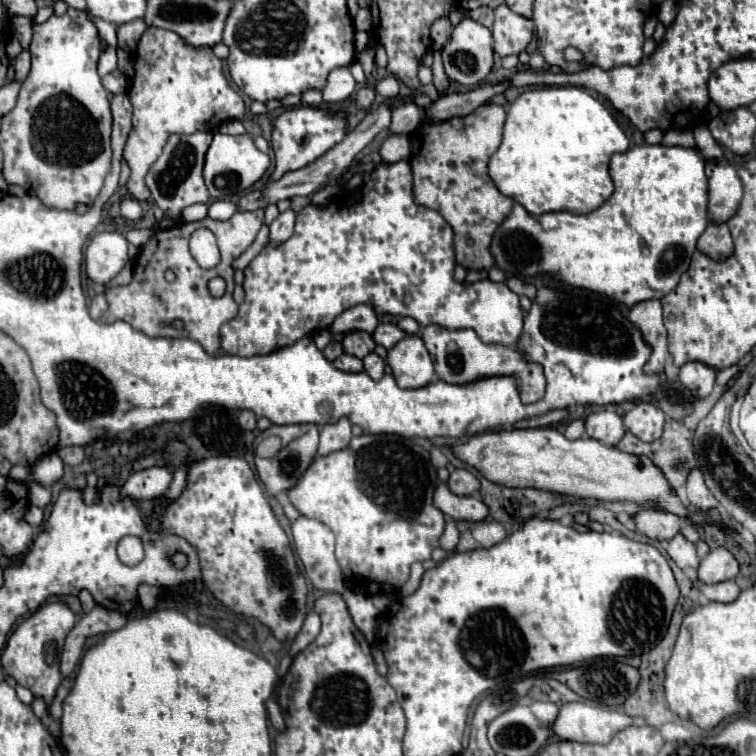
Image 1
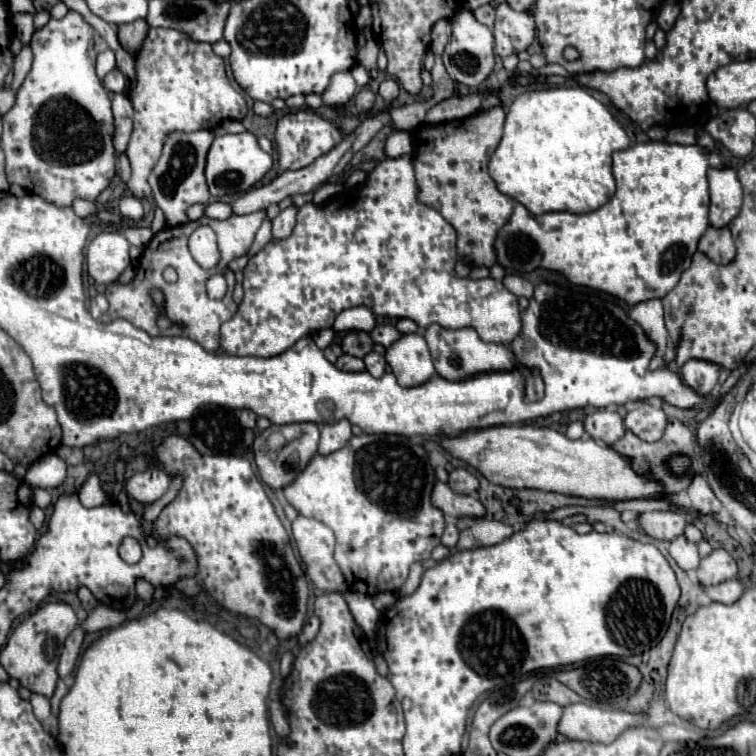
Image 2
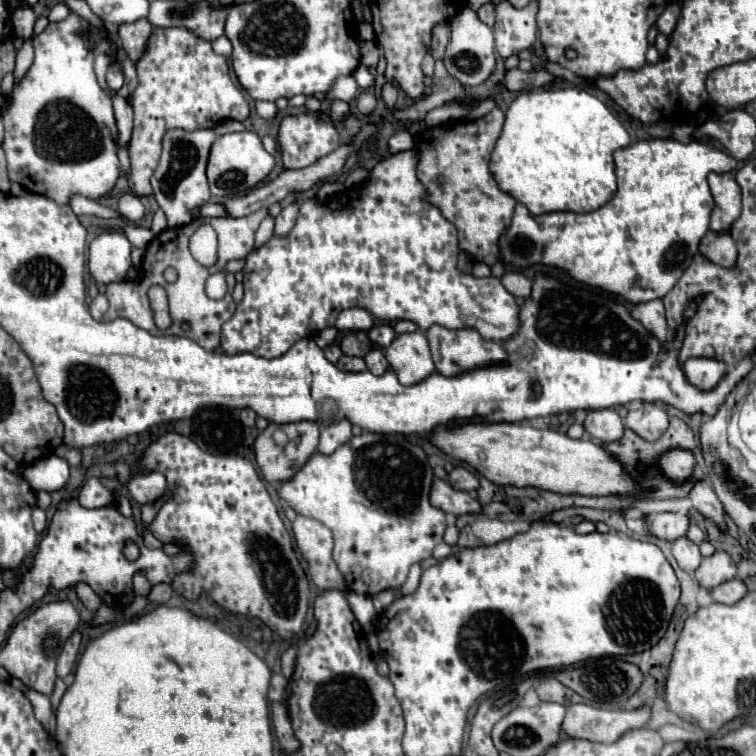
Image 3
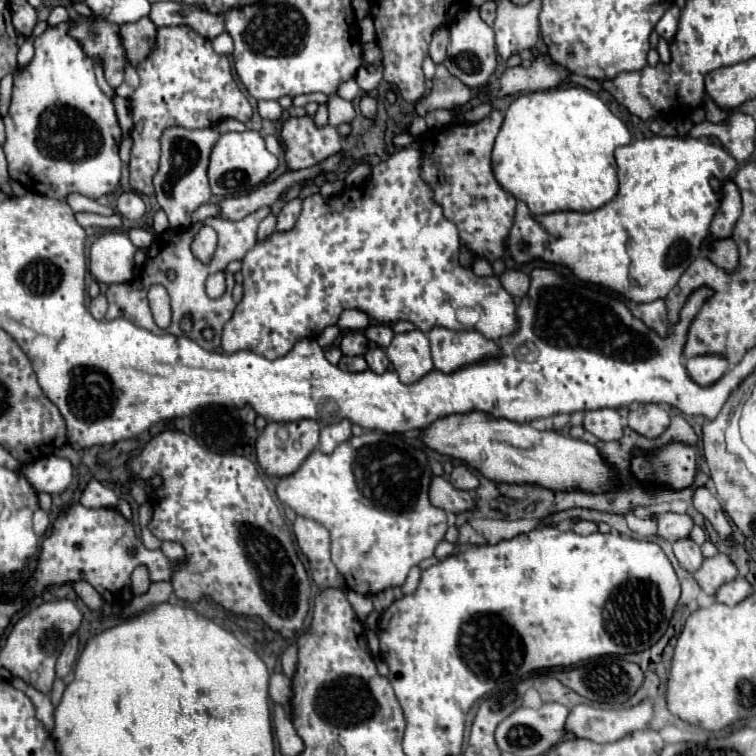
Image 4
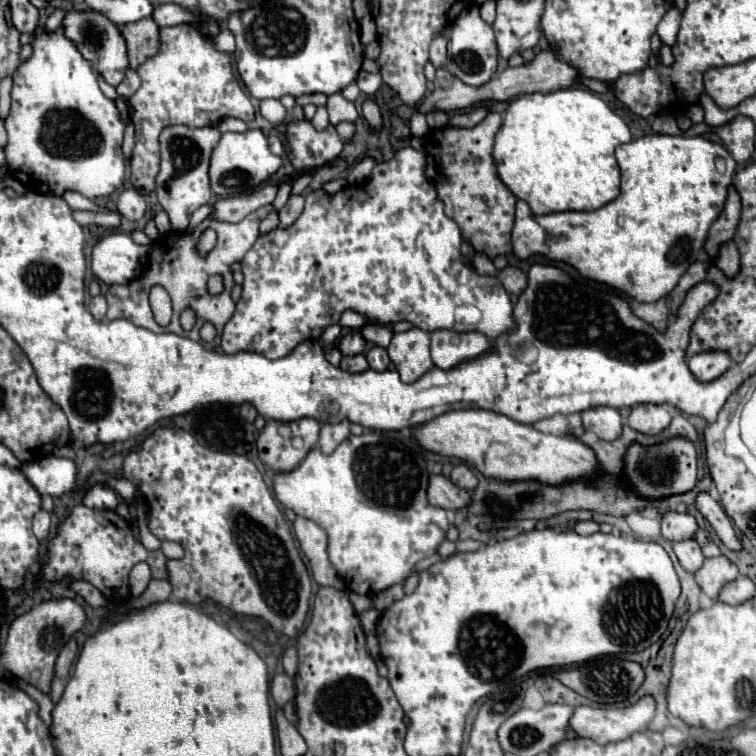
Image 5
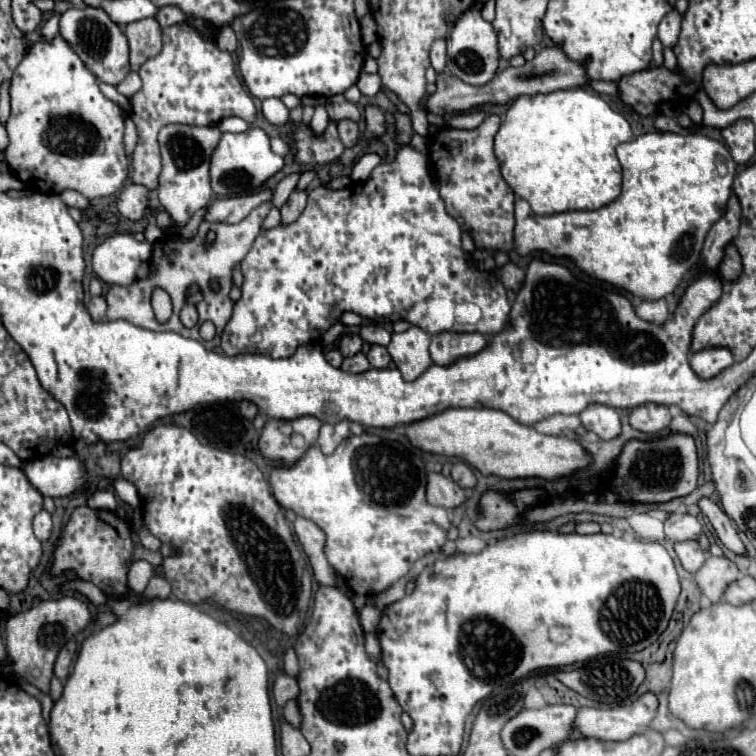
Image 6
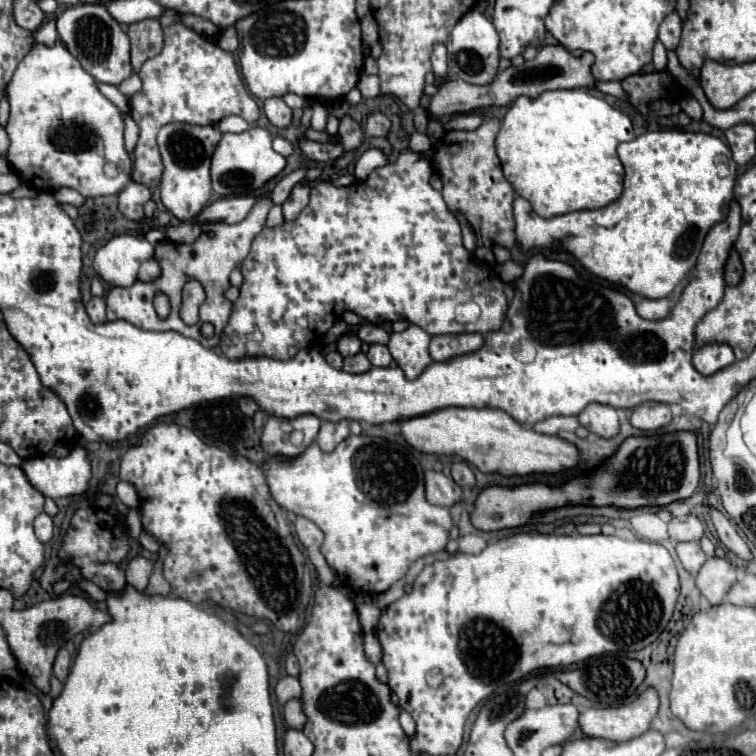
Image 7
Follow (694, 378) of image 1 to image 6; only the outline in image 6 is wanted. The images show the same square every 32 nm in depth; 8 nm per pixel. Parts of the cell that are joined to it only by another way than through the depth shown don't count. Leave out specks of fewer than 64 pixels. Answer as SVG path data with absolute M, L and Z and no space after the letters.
M704 348L690 358L690 366L700 378L712 378L734 364L734 356L728 348Z

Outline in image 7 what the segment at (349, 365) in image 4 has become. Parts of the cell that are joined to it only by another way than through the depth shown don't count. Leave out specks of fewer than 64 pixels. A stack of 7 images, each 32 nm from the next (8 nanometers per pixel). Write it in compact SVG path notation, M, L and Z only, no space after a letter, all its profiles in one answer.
M358 352L356 356L350 356L350 358L344 358L344 372L352 372L352 374L362 374L362 372L368 372L372 368L370 360L366 358L364 352Z

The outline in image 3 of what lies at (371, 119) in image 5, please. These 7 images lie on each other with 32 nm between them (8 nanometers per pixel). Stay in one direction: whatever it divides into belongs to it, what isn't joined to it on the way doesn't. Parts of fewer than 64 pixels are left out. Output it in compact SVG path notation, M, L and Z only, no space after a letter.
M364 90L360 96L358 96L358 110L362 114L372 114L376 108L376 96L368 90Z

